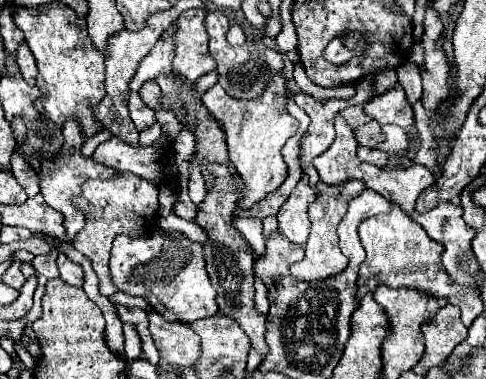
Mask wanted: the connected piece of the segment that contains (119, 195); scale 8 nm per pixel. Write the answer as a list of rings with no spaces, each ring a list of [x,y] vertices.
[[[118,173],[118,177],[110,181],[86,181],[82,185],[82,195],[78,197],[78,207],[86,213],[86,227],[78,233],[78,237],[72,241],[72,247],[84,253],[98,275],[98,289],[102,295],[116,293],[112,281],[108,281],[108,259],[110,259],[110,247],[116,235],[126,233],[130,237],[142,237],[146,233],[152,233],[156,229],[156,209],[158,209],[158,187],[150,185],[150,181],[142,181],[142,177],[134,177],[134,173]]]

